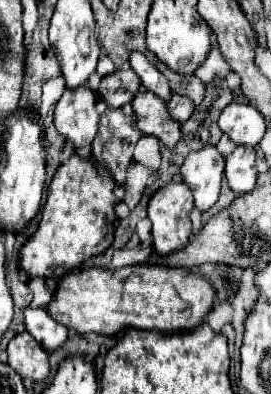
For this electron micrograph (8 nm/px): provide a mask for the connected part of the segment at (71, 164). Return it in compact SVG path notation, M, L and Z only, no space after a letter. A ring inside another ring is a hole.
M76 154L70 156L70 160L66 160L64 164L60 164L48 186L48 196L42 208L42 220L36 232L20 248L20 270L24 270L28 278L62 278L66 272L78 268L84 260L102 254L114 240L114 186L116 184L106 168L100 166L98 170L94 162L82 160Z

